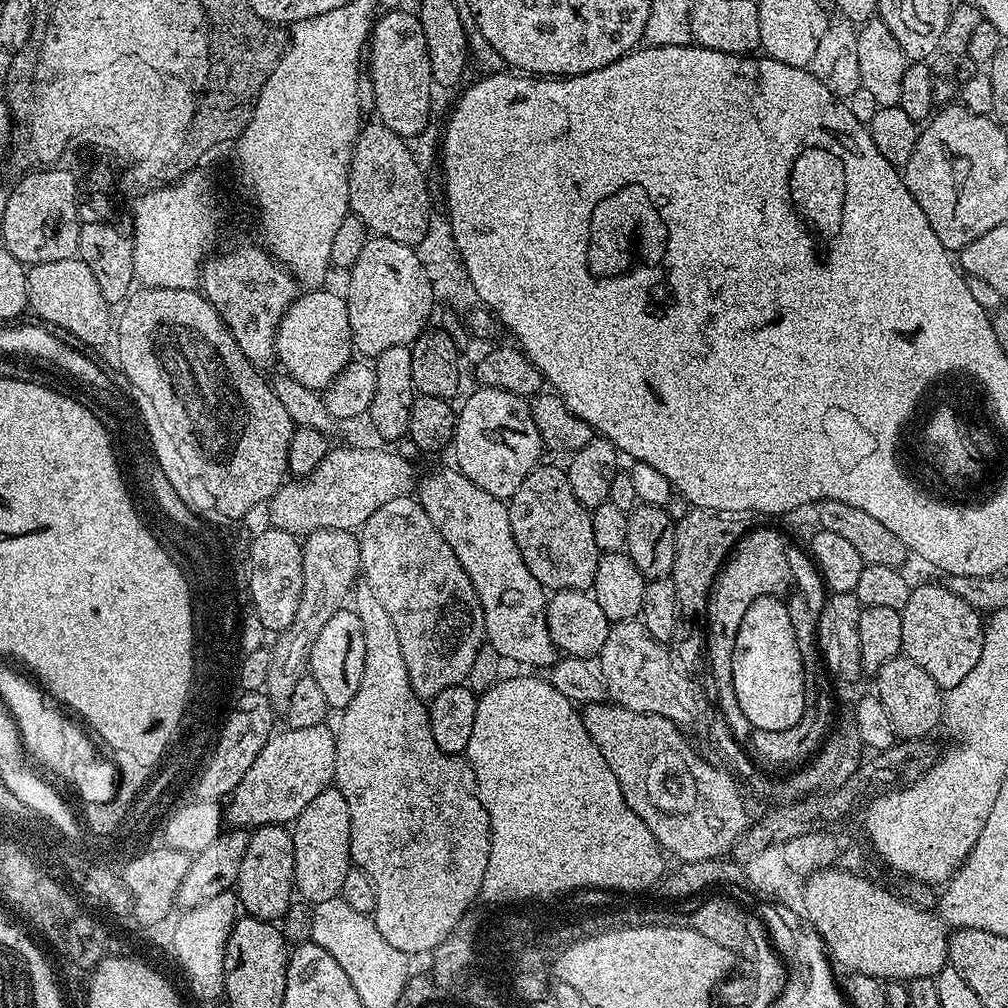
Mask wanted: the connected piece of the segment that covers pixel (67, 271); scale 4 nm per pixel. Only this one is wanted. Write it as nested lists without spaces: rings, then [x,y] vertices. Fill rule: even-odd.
[[[71,256],[62,262],[33,264],[26,273],[25,288],[28,291],[28,308],[37,316],[35,317],[37,321],[61,333],[69,332],[70,335],[77,336],[84,344],[96,344],[107,332],[109,335],[110,305],[102,298],[102,290],[98,290],[98,282],[90,274],[90,268],[86,266],[86,262],[82,262],[76,256]]]

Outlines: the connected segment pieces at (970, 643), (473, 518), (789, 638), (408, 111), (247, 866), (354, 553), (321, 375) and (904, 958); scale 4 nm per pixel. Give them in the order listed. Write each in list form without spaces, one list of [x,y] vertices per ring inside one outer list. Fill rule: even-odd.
[[[943,583],[920,584],[911,589],[908,600],[899,609],[902,624],[903,655],[918,662],[942,690],[958,686],[980,657],[982,616],[962,598],[952,593]]]
[[[450,468],[448,472],[434,472],[424,480],[422,478],[416,488],[416,499],[435,528],[442,534],[443,540],[454,551],[459,565],[466,570],[467,578],[479,600],[481,631],[485,643],[489,644],[498,655],[532,667],[529,669],[547,669],[557,660],[558,649],[548,634],[548,623],[544,614],[546,589],[530,574],[530,570],[527,570],[522,560],[521,552],[517,549],[510,530],[505,501],[474,485],[454,468]]]
[[[756,594],[747,601],[734,638],[734,650],[730,653],[734,694],[737,695],[738,706],[746,714],[751,727],[758,731],[780,731],[791,727],[800,719],[805,706],[802,658],[790,622],[789,605],[780,600],[783,599],[776,594]]]
[[[384,12],[373,19],[370,35],[366,41],[366,60],[368,56],[368,80],[372,83],[372,104],[376,107],[379,123],[386,125],[394,134],[405,138],[416,138],[428,124],[429,80],[428,60],[424,55],[424,39],[420,33],[420,22],[408,12]]]
[[[263,824],[255,829],[249,835],[246,854],[242,854],[242,862],[236,875],[234,892],[238,897],[239,907],[257,920],[279,921],[294,900],[293,864],[292,833],[287,827]]]
[[[319,528],[307,533],[303,537],[300,549],[300,565],[302,566],[302,578],[300,579],[300,596],[296,599],[296,613],[288,628],[284,628],[275,637],[276,645],[268,656],[268,679],[266,681],[266,692],[273,701],[287,701],[290,690],[294,686],[296,677],[301,671],[300,659],[309,655],[312,640],[322,630],[322,626],[332,617],[333,612],[341,611],[340,604],[349,599],[350,591],[354,586],[360,572],[360,542],[349,529],[346,528]]]
[[[304,292],[285,309],[274,331],[274,356],[283,371],[302,386],[322,390],[350,362],[348,305],[336,292]]]
[[[831,866],[813,875],[810,887],[802,896],[803,903],[808,903],[808,921],[824,939],[831,959],[849,973],[875,976],[881,982],[935,977],[946,964],[943,926],[930,913],[919,912],[904,900],[895,900],[886,889],[838,869]]]

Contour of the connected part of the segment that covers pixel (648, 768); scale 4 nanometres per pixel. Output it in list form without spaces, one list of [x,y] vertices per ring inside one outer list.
[[[615,702],[584,704],[583,707],[579,709],[579,714],[586,730],[590,734],[590,738],[598,746],[598,750],[602,754],[606,766],[610,766],[610,774],[614,774],[614,778],[618,778],[618,786],[622,790],[622,798],[626,802],[626,806],[630,810],[634,810],[634,814],[638,814],[638,818],[642,818],[646,830],[650,830],[650,834],[656,839],[656,843],[660,845],[661,849],[663,849],[669,857],[677,856],[675,858],[677,861],[686,863],[696,863],[699,860],[715,860],[723,857],[723,852],[747,830],[748,812],[744,809],[744,800],[740,797],[739,786],[732,781],[732,778],[734,778],[733,773],[731,771],[724,771],[704,760],[697,749],[690,743],[689,737],[687,736],[686,738],[680,733],[683,732],[681,725],[676,724],[673,720],[665,716],[630,710]]]

